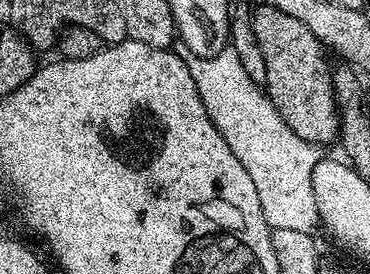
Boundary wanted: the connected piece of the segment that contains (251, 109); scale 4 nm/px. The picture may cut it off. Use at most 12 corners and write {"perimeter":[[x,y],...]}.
{"perimeter":[[227,46],[177,54],[271,229],[317,233],[319,149]]}

